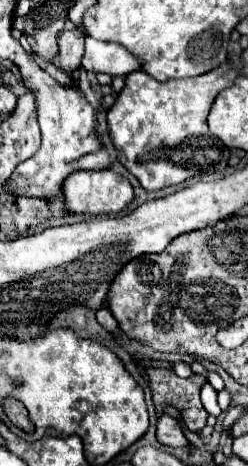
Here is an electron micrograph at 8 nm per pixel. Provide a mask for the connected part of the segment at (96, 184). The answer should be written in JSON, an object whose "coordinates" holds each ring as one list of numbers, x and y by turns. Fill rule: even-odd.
{"coordinates":[[112,169,102,171,76,171,68,175,62,187,64,193,64,211,68,213,84,213,84,215,104,215,104,213,118,213,126,209,134,197,132,185,126,177,114,173]]}

